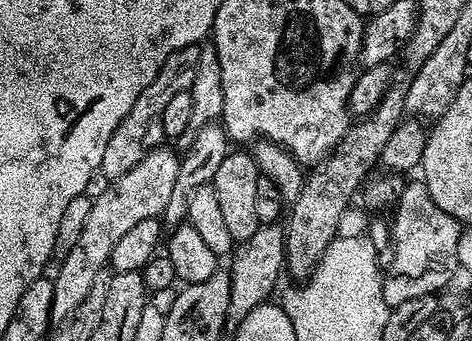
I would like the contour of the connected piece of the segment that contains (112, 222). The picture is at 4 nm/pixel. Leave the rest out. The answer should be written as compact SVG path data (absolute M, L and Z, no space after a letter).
M159 147L144 155L144 159L140 159L140 163L132 167L132 171L107 184L97 194L99 197L93 198L92 211L88 211L88 219L84 223L84 231L80 231L80 239L76 239L76 247L72 247L72 251L61 258L60 275L54 281L52 291L51 322L66 321L74 314L76 307L80 307L92 283L103 276L102 268L105 270L109 266L112 247L116 247L116 242L130 228L136 227L136 223L143 219L163 216L181 165L179 154L173 148L166 148Z

